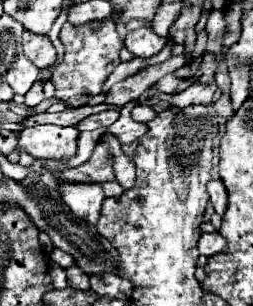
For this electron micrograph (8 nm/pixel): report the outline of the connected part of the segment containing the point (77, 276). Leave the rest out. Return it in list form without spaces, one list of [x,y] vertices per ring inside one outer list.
[[[78,266],[66,268],[66,276],[68,276],[68,286],[70,286],[70,288],[76,288],[76,290],[90,290],[88,274],[84,274]]]

